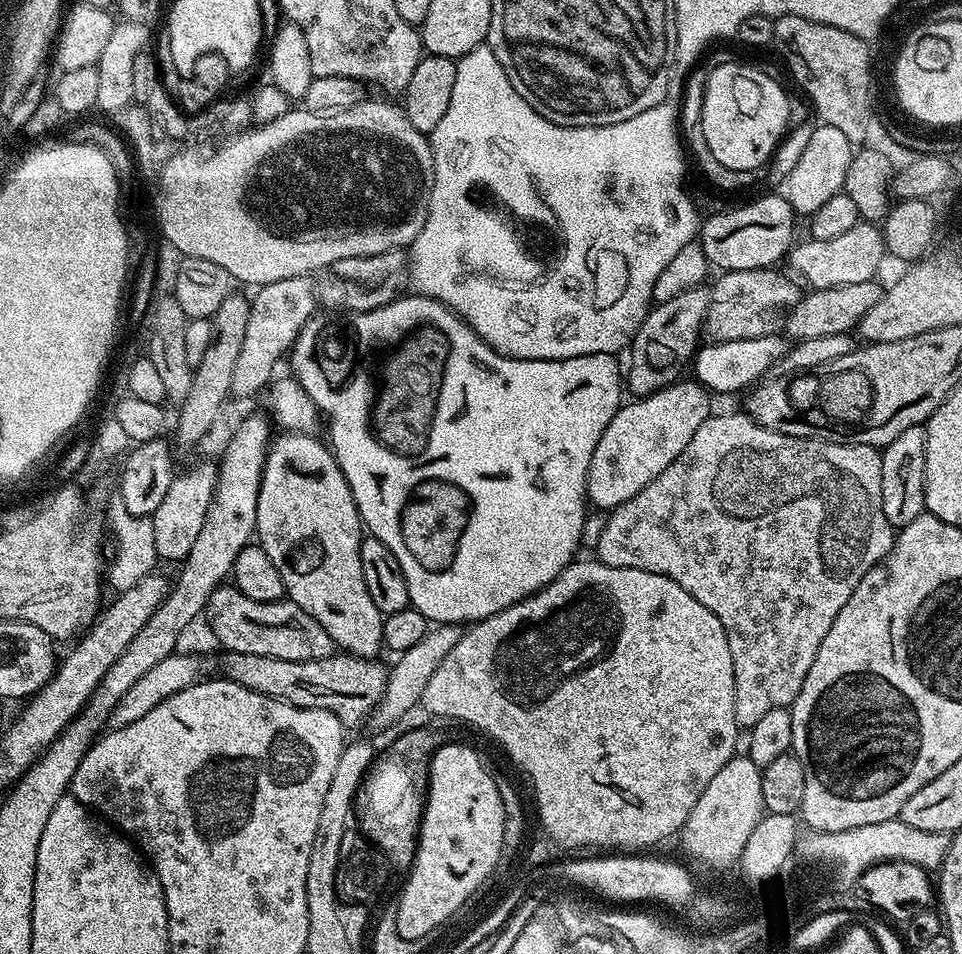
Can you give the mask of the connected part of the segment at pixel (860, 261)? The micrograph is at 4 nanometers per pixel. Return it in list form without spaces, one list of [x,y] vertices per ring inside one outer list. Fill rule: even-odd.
[[[857,222],[853,228],[846,230],[839,238],[814,240],[805,238],[789,251],[786,257],[787,271],[799,278],[809,289],[833,288],[850,282],[866,282],[877,274],[876,267],[880,259],[885,259],[885,233],[872,222]]]

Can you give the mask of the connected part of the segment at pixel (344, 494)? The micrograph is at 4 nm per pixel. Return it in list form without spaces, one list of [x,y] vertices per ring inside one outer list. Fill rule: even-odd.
[[[285,431],[280,435],[269,444],[268,457],[262,470],[255,539],[260,548],[266,550],[270,562],[278,566],[287,599],[302,606],[302,610],[306,610],[306,614],[310,614],[310,618],[314,618],[314,622],[318,622],[318,626],[330,634],[341,653],[361,656],[367,660],[379,657],[379,652],[384,648],[382,630],[385,615],[378,610],[378,606],[374,606],[370,590],[366,590],[366,578],[362,578],[360,511],[344,471],[338,466],[331,447],[323,439],[315,440],[315,435],[302,432]]]

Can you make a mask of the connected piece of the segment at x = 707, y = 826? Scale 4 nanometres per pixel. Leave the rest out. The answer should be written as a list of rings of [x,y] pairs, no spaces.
[[[733,756],[706,790],[702,790],[702,798],[694,810],[690,810],[690,818],[686,818],[684,827],[678,833],[680,848],[692,860],[705,864],[708,868],[733,868],[740,862],[742,850],[746,850],[746,841],[754,826],[766,815],[762,802],[761,769],[754,766],[749,756]]]

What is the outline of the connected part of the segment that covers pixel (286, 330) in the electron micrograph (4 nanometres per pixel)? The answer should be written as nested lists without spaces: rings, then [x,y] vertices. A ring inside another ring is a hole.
[[[311,275],[282,278],[278,282],[261,284],[251,293],[248,309],[250,322],[246,322],[246,339],[242,342],[242,351],[238,354],[238,363],[234,365],[231,395],[252,396],[273,383],[277,375],[276,363],[287,357],[292,343],[300,331],[318,312],[318,288]]]

